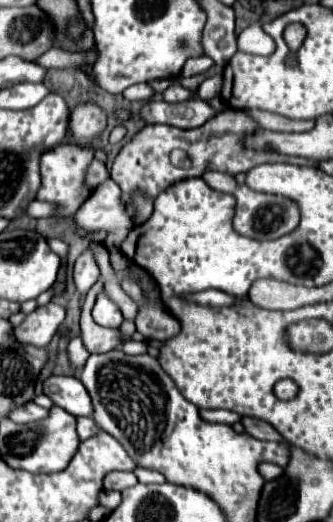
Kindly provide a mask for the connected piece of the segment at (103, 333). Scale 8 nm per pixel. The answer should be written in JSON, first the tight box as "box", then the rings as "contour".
{"box":[81,280,123,353],"contour":[[[98,280],[95,285],[90,289],[86,296],[86,300],[83,305],[83,313],[81,313],[81,335],[83,335],[83,341],[87,345],[87,349],[91,353],[107,353],[115,347],[119,347],[123,343],[123,335],[121,335],[121,329],[115,329],[115,327],[101,327],[93,321],[91,317],[91,311],[95,304],[97,295],[104,288],[104,283]]]}

